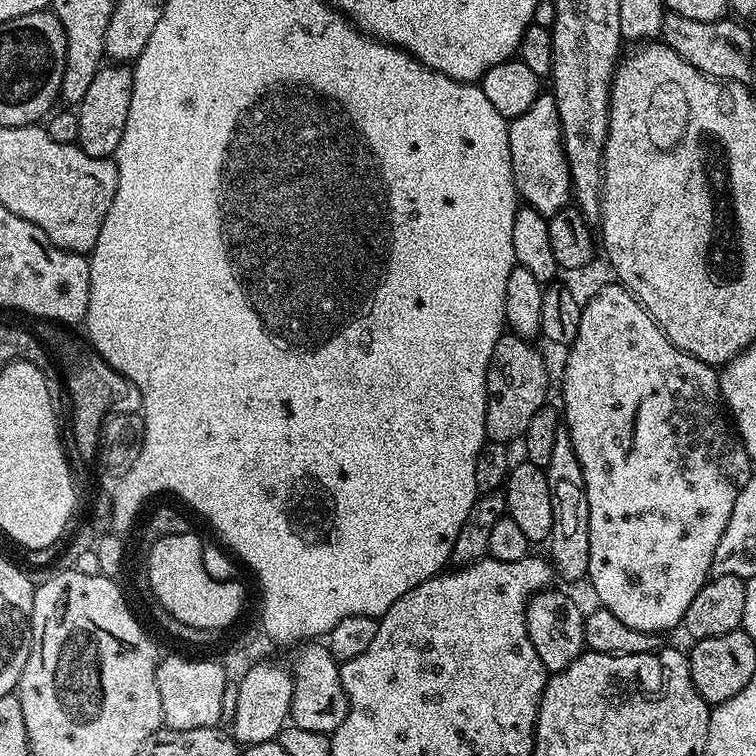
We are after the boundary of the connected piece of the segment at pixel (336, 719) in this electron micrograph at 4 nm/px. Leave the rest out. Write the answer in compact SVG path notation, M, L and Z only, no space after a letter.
M308 642L290 664L292 674L291 723L302 730L318 730L329 734L335 732L348 713L348 699L342 690L340 664L324 642Z

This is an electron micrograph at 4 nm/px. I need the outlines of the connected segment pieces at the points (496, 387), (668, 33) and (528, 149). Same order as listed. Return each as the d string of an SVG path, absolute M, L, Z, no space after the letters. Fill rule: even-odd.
M505 334L494 346L494 354L490 358L486 390L486 430L487 439L505 446L511 440L519 441L523 437L526 426L530 426L530 418L545 407L548 396L548 368L535 348L535 343L523 340L521 336Z
M668 12L660 27L659 39L678 58L690 62L700 72L713 76L715 80L747 81L752 72L752 36L735 19L725 18L714 22L694 22L694 18L682 18Z
M551 94L534 98L534 106L526 114L515 116L508 125L512 177L519 199L527 207L538 210L545 218L558 210L569 207L572 195L572 179L564 157L562 130L558 118L558 106Z

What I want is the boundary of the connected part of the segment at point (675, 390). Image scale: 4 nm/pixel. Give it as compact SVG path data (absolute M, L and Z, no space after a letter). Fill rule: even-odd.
M619 282L611 283L602 285L588 301L583 301L578 334L574 334L574 342L567 345L564 381L560 384L560 392L564 395L562 424L568 430L574 454L578 454L590 506L590 566L587 583L592 583L592 588L600 599L597 600L599 607L610 610L610 614L614 614L618 622L626 622L626 626L634 630L665 634L664 632L671 628L681 627L686 610L690 610L690 602L694 602L694 594L698 594L698 590L702 590L702 586L710 578L714 549L722 539L726 522L730 522L730 513L734 510L734 502L738 499L742 486L746 486L750 475L750 461L746 450L740 446L740 437L736 435L720 399L720 377L717 369L678 350L678 346L674 346L670 338L666 338L652 315L628 293L627 288Z

